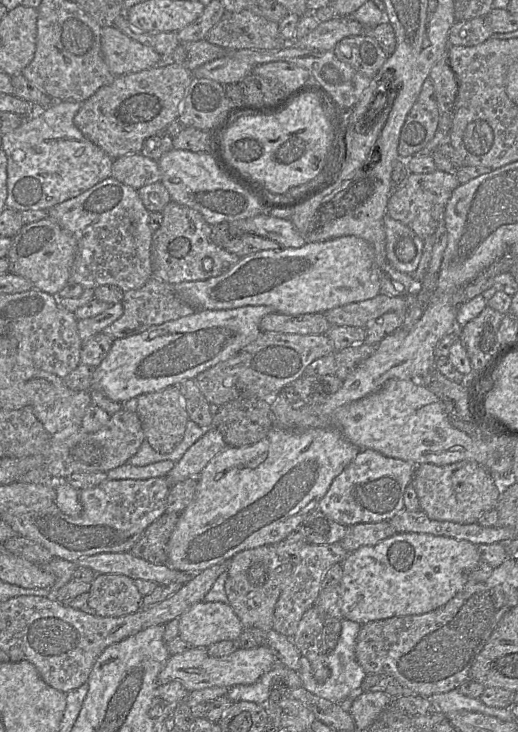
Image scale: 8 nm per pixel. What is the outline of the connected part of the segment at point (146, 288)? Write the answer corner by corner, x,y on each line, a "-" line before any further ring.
152,275
141,288
125,291
121,300
123,314
107,326
103,330
104,333
115,340
141,333
151,326
192,314
195,309
175,293
173,285
175,284
166,283

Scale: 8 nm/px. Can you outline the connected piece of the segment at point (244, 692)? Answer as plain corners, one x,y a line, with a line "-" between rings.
279,663
266,672
259,680
249,685
236,685
229,689
228,698
232,703
237,702
253,702
265,705
271,697
271,693
275,687
279,687

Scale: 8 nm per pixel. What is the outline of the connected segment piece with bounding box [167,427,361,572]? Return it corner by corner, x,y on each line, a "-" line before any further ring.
272,427
266,437
248,446
227,446
198,476
192,501
180,513
168,541
167,564
181,572
201,572
239,552
284,541
312,513
333,480
361,449
334,427
286,430

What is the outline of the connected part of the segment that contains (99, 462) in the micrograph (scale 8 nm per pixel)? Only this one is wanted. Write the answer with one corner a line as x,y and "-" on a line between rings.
122,407
110,416
108,423
96,432
88,433
77,426
67,427
51,438
46,468
53,478
65,478
77,472
107,472
121,466
138,451
145,435
136,412

